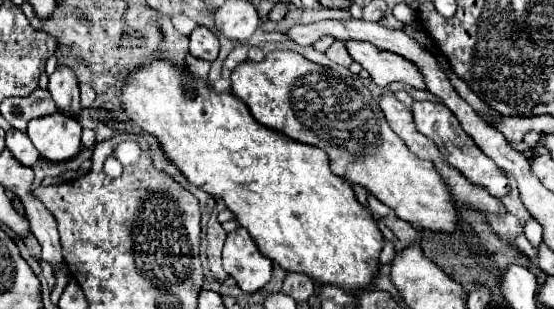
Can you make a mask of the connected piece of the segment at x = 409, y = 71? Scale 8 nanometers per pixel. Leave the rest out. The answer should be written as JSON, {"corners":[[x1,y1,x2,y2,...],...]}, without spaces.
{"corners":[[355,39,345,41,345,47,353,57,353,61,357,61,377,85,385,87,393,81,403,81,413,85,415,89,425,89,419,69,405,57,395,55,391,51,381,51,371,43,355,41]]}

